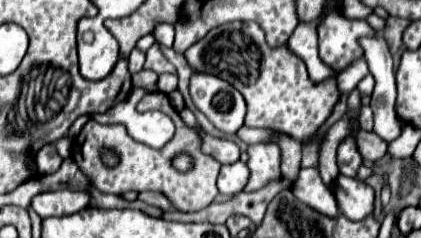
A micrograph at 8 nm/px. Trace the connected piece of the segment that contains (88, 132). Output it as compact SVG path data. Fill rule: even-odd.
M148 93L138 105L138 111L148 111L148 109L158 109L166 113L174 125L176 133L174 137L162 147L162 149L152 149L146 147L138 141L134 141L124 125L100 125L100 123L86 123L82 127L80 135L74 139L74 151L72 159L80 165L80 169L90 177L92 185L98 187L104 193L126 193L126 191L158 191L162 193L178 211L198 211L208 207L216 195L216 177L220 171L220 163L200 151L200 139L196 137L196 131L184 125L180 115L172 109L168 103L168 97L164 93ZM102 149L112 149L118 153L118 163L114 167L104 165L102 161ZM180 153L188 153L192 157L192 169L190 171L176 171L172 165L172 159Z

